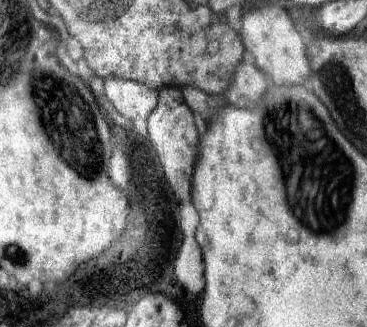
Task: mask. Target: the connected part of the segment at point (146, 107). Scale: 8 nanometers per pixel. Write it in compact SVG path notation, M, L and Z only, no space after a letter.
M107 77L104 80L104 91L113 108L131 122L135 118L147 120L158 103L158 91L129 79Z

